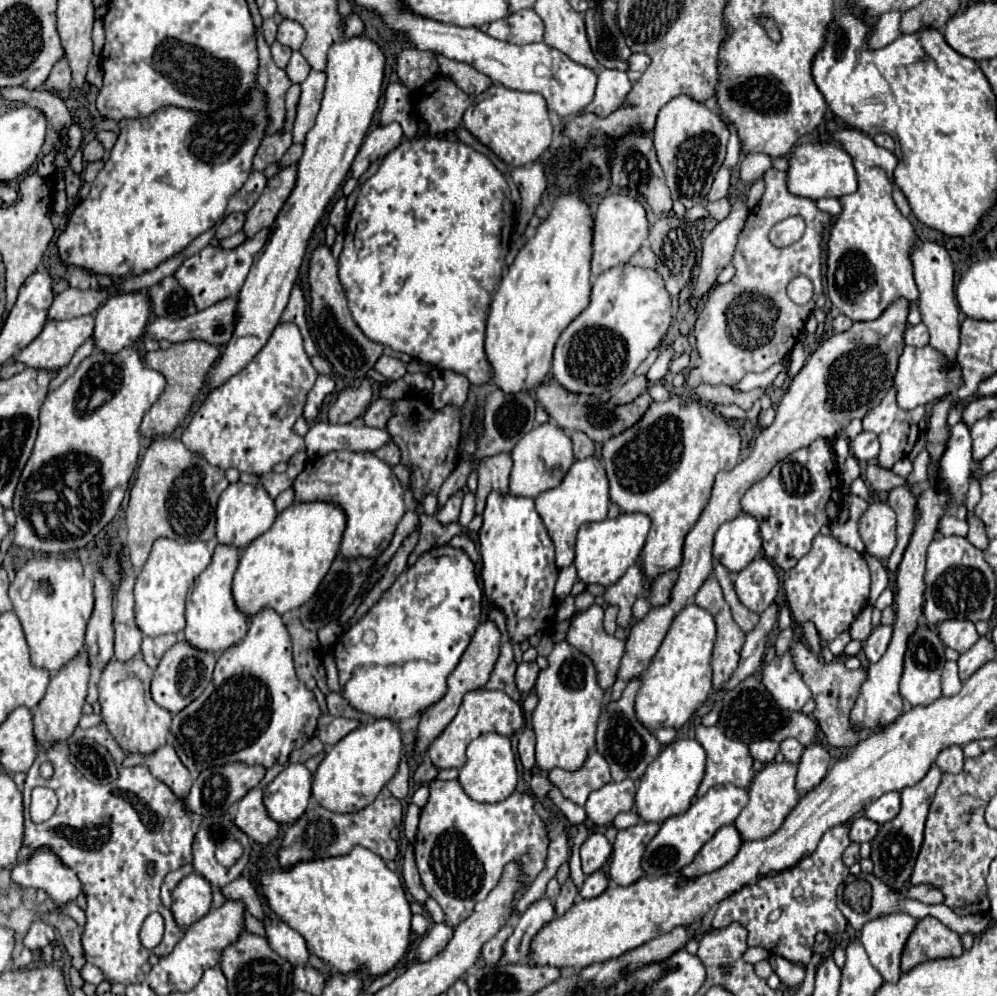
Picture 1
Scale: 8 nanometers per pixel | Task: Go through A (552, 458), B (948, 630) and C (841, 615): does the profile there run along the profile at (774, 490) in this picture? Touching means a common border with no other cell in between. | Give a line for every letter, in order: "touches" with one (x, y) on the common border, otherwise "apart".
A: apart
B: apart
C: touches (803, 556)

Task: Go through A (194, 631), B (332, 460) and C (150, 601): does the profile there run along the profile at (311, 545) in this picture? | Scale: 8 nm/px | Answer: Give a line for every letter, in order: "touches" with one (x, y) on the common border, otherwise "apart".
A: touches (231, 589)
B: touches (337, 507)
C: apart

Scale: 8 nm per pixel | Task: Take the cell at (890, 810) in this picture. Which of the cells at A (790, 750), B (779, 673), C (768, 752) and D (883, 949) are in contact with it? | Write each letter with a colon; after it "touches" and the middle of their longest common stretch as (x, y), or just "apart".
A: apart
B: apart
C: apart
D: apart

